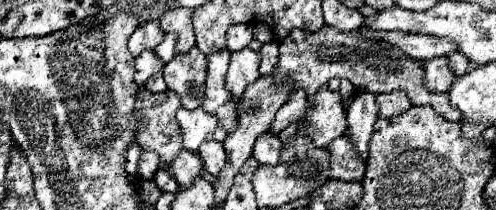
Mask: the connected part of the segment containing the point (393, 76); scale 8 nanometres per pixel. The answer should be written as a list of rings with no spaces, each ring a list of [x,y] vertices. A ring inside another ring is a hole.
[[[323,26],[319,32],[301,32],[293,30],[289,36],[281,42],[279,48],[279,64],[273,70],[277,82],[287,82],[295,76],[295,90],[305,90],[307,94],[315,94],[323,84],[327,84],[331,78],[347,78],[355,88],[371,90],[375,94],[381,92],[393,92],[403,90],[413,106],[429,104],[433,110],[443,116],[449,122],[463,122],[465,116],[457,112],[449,104],[449,94],[429,92],[423,82],[423,70],[421,62],[405,56],[399,48],[393,48],[381,40],[369,40],[365,36],[365,28],[355,32],[337,32],[337,28]]]

